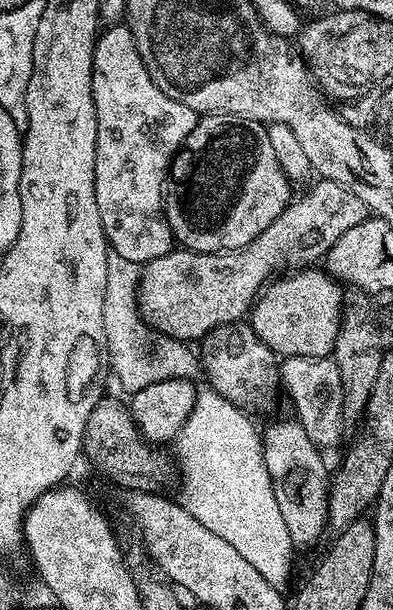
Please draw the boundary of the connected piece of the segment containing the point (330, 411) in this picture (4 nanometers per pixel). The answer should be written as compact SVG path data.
M331 356L327 357L286 357L279 362L279 384L288 392L292 405L296 408L294 417L299 421L306 435L315 443L329 441L336 445L345 436L342 419L343 391L342 379L339 378L338 367Z

